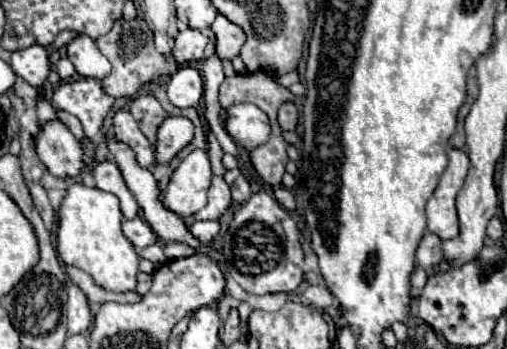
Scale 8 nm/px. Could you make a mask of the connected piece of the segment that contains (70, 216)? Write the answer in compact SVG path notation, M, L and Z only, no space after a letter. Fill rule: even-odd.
M75 182L67 188L57 214L57 252L65 264L89 272L93 280L107 290L135 290L139 256L121 232L123 214L119 210L119 200L113 194Z

